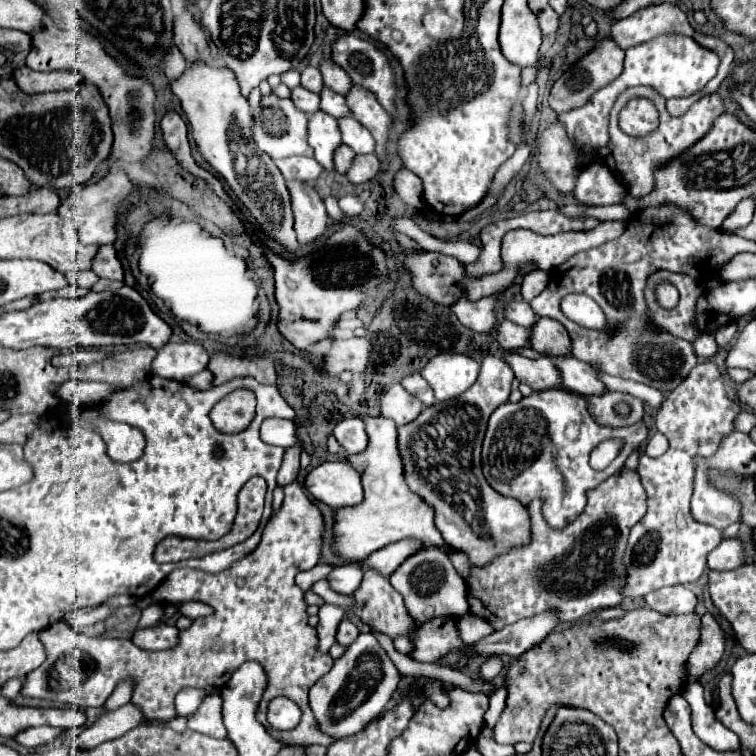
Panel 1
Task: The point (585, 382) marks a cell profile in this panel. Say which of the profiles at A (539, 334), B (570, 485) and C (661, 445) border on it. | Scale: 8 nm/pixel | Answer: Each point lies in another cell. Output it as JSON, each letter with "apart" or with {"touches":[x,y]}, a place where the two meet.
{"A":{"touches":[563,356]},"B":{"touches":[573,391]},"C":"apart"}

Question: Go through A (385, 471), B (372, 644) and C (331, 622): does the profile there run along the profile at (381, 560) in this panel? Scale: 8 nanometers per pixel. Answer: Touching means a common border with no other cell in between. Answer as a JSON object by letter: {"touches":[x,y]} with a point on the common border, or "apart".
{"A":{"touches":[392,543]},"B":"apart","C":"apart"}

